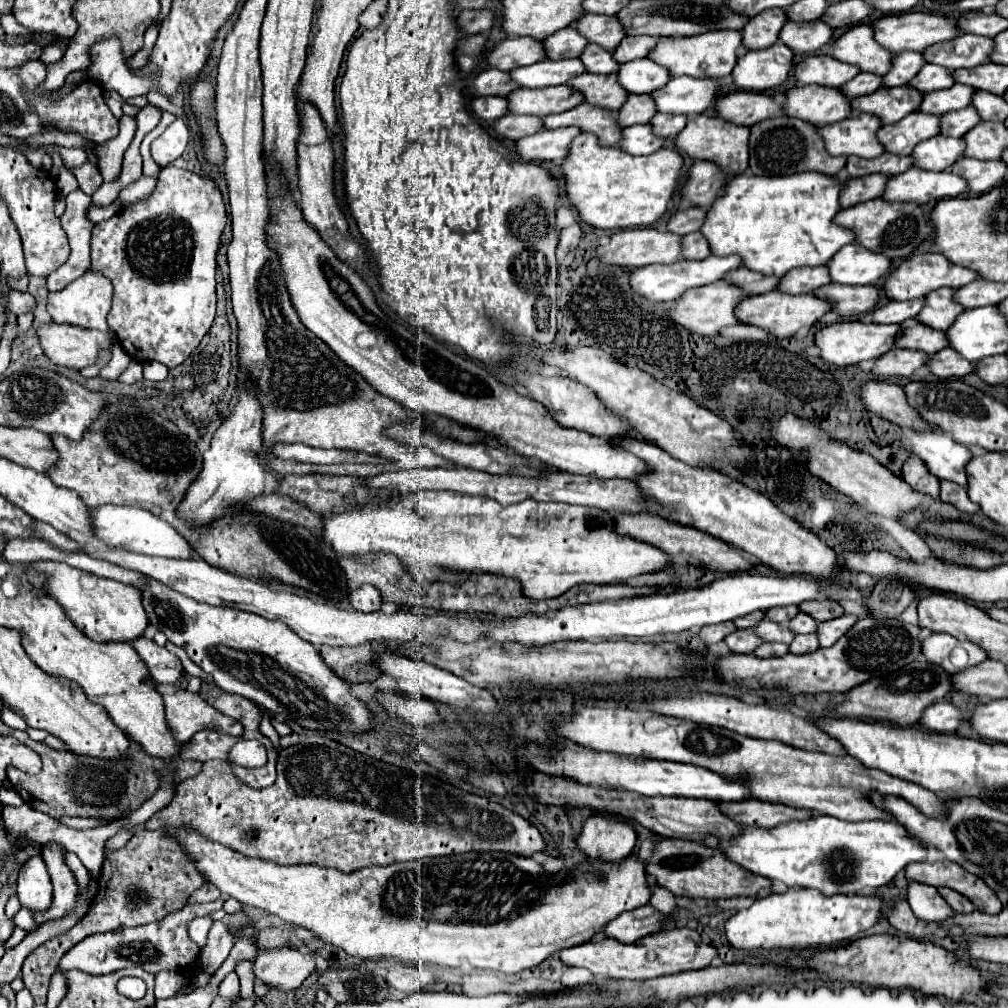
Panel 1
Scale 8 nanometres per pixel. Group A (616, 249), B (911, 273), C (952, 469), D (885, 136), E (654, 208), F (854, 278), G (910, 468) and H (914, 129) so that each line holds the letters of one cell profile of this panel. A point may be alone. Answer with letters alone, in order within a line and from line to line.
A
B
C
D H
E
F
G

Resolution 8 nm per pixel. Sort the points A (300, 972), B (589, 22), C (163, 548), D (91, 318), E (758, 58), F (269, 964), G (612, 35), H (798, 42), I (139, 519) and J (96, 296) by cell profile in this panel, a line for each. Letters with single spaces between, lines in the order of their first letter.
A F
B G
C I
D J
E
H

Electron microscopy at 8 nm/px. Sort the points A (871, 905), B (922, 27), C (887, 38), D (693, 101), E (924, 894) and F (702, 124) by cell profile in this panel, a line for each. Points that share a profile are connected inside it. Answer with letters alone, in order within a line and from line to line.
A
B C
D
E
F

